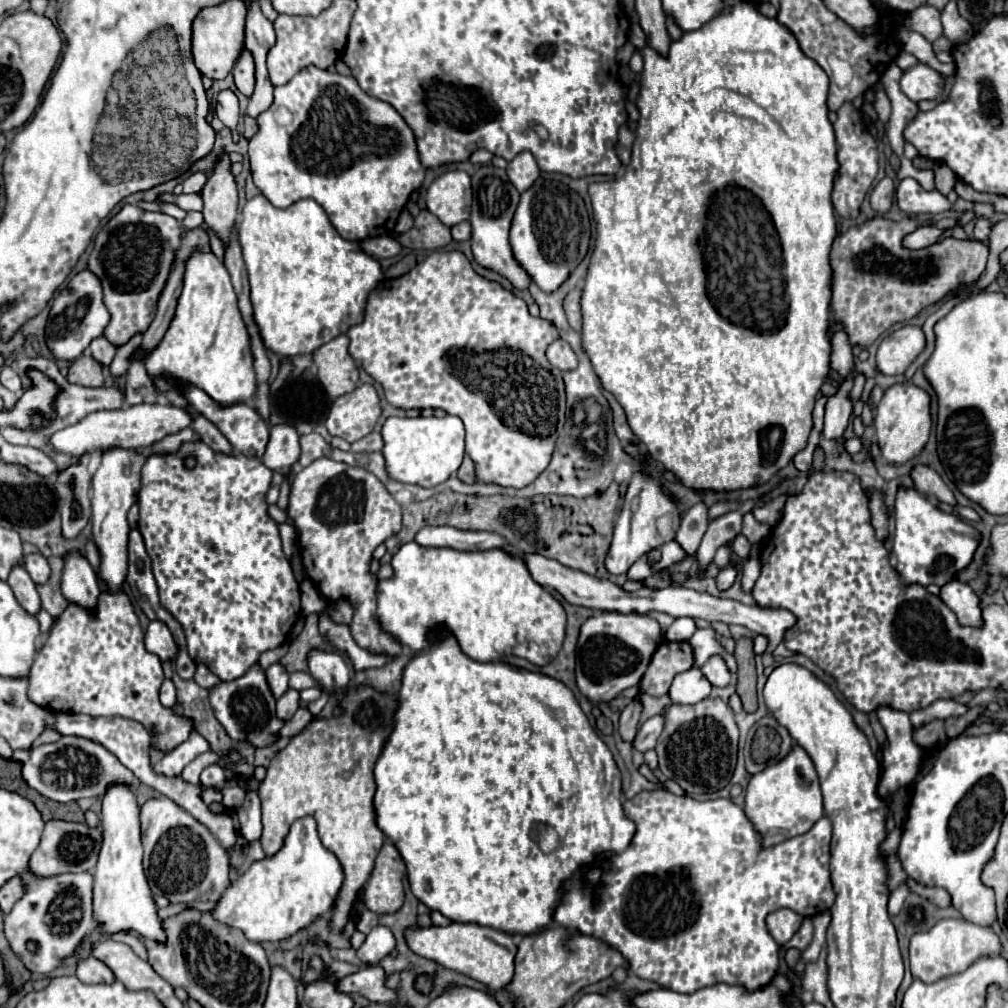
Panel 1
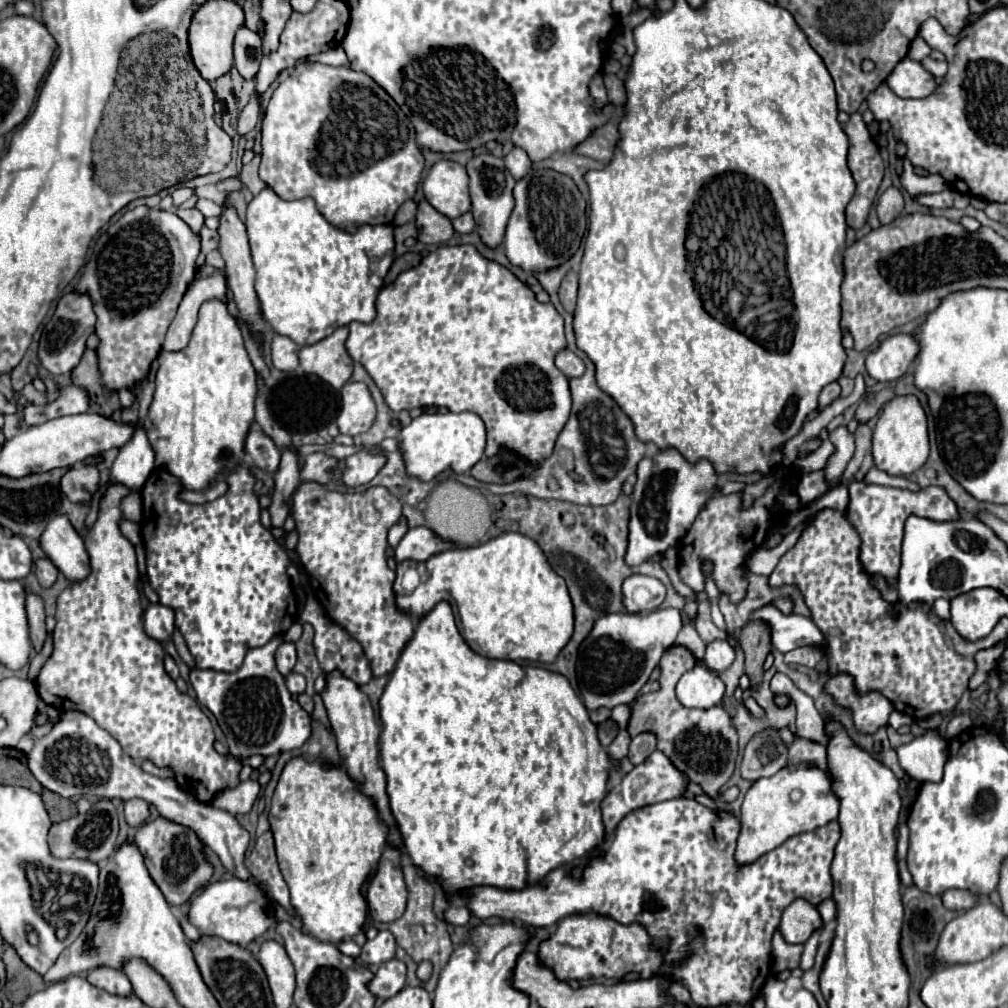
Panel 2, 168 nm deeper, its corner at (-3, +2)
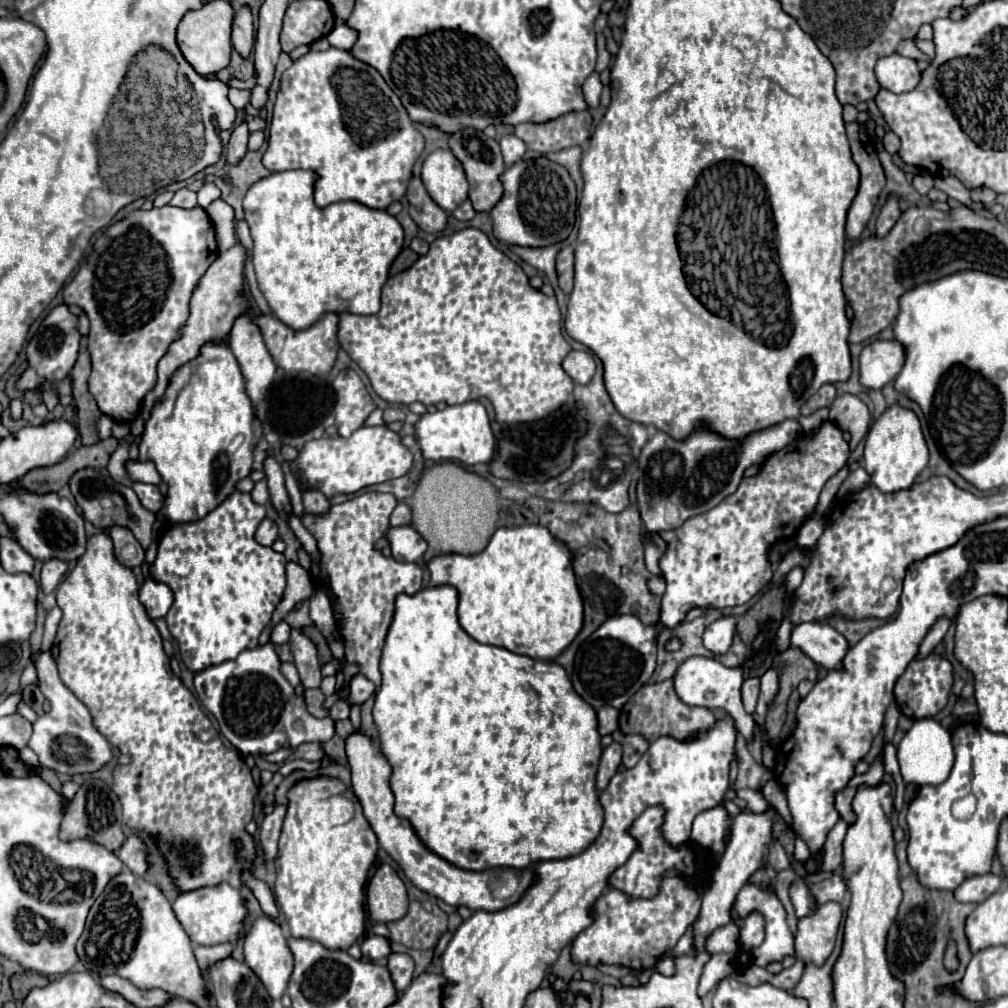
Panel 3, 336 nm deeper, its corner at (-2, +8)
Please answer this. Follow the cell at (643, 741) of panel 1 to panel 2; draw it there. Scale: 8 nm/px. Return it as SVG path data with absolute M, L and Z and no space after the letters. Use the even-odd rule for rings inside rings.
M640 733L630 743L630 761L632 765L640 765L652 751L656 749L656 735L654 733Z

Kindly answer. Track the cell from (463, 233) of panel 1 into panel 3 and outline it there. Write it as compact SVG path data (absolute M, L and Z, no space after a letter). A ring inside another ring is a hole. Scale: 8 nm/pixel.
M467 199L467 201L463 201L463 205L459 205L459 207L453 211L453 215L455 215L459 221L469 221L469 219L475 217L475 209L471 207L471 201Z

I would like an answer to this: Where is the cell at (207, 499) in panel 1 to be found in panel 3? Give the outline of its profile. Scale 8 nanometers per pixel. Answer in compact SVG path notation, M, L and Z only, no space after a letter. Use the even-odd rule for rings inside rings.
M233 493L219 509L211 511L203 521L179 527L163 527L159 541L159 553L151 567L157 581L163 581L175 593L175 601L165 615L171 635L179 643L183 663L189 671L197 673L209 665L235 659L245 649L255 649L261 631L271 621L271 615L285 591L285 557L275 553L271 547L263 547L255 541L255 531L265 519L265 507L255 505L249 493Z

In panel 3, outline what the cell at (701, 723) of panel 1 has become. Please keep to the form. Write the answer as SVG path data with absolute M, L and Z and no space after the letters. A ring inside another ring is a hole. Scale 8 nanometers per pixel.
M667 679L663 683L643 685L643 689L639 689L639 693L635 693L635 697L631 697L631 701L627 701L627 705L621 709L621 717L619 717L619 727L625 735L635 733L635 735L643 735L649 741L653 741L655 737L661 737L661 735L687 739L687 737L691 737L691 733L699 733L703 729L709 729L711 725L715 725L713 713L705 707L685 705L675 695L671 679Z

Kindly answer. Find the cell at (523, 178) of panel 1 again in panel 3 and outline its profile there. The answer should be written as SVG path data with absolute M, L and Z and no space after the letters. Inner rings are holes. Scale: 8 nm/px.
M507 133L499 139L499 145L501 145L501 153L503 153L503 159L505 159L505 165L511 167L513 163L517 163L523 153L527 151L527 147L523 145L523 141L519 141L519 137L515 137L513 133Z

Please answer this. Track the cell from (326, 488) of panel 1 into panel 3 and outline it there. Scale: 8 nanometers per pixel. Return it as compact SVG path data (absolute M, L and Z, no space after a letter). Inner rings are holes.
M363 493L351 501L333 505L331 511L323 517L319 515L303 517L303 525L317 539L317 545L321 551L321 563L313 565L313 577L319 585L323 577L329 577L331 601L335 603L335 609L343 613L339 633L345 643L345 657L349 663L359 663L361 675L373 681L375 687L381 685L379 659L381 659L383 641L387 637L387 629L391 625L391 617L395 611L395 597L399 593L417 593L423 587L423 569L419 563L399 563L393 557L383 557L381 551L375 549L375 541L383 537L383 533L389 529L389 515L395 509L395 505L397 505L397 499L391 493Z

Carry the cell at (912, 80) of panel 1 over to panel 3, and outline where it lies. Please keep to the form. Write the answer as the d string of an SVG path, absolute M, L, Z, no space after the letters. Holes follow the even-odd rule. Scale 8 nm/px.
M889 55L889 57L881 57L875 65L875 75L877 81L883 89L891 91L891 93L905 93L917 87L921 71L917 69L917 61L915 59L907 59L903 55Z

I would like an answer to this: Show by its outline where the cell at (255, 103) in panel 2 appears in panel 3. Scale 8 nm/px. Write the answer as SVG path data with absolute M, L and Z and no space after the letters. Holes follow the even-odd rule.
M241 123L239 127L233 129L229 145L227 145L227 163L229 165L237 165L245 157L245 153L247 153L247 137L249 137L247 123Z

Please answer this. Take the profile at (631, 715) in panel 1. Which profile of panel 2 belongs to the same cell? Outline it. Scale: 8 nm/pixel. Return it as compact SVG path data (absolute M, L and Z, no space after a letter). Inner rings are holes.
M620 729L620 733L616 735L616 739L612 741L612 745L608 747L610 757L622 759L624 755L628 755L628 745L630 745L630 733L626 729Z

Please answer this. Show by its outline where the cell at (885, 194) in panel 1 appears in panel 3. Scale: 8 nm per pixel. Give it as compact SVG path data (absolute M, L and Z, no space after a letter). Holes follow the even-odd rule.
M889 197L887 203L883 205L879 217L877 217L877 237L885 237L893 225L897 223L901 211L899 211L899 199L897 197Z

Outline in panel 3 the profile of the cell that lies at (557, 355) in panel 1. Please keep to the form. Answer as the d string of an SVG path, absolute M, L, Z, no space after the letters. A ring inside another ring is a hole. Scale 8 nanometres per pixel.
M571 351L563 361L563 369L577 385L587 385L595 375L595 361L587 351Z

